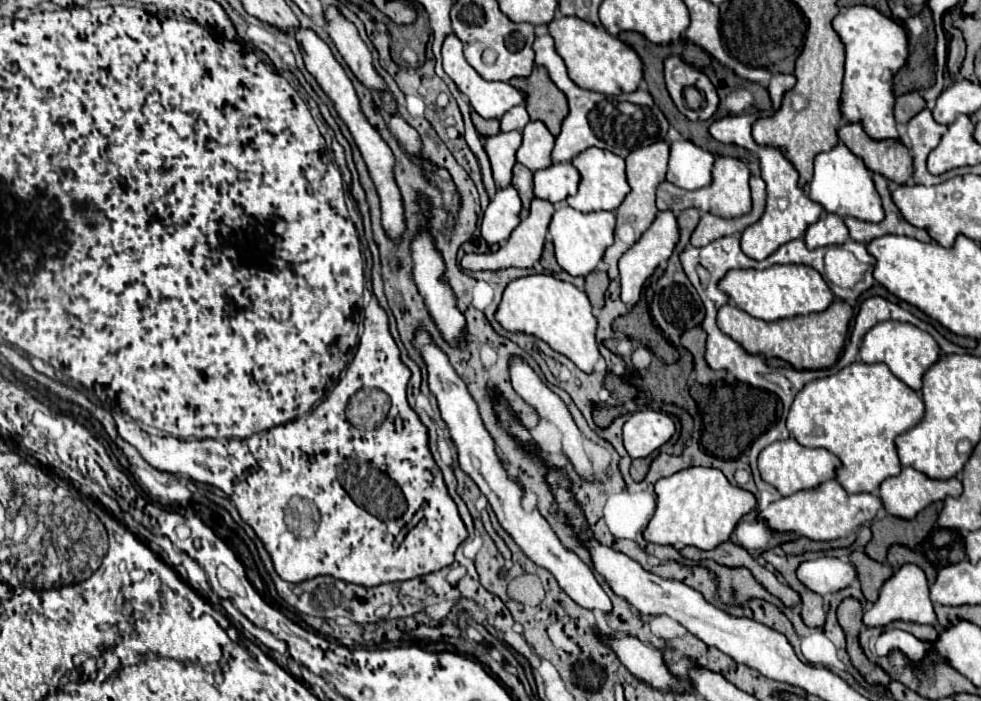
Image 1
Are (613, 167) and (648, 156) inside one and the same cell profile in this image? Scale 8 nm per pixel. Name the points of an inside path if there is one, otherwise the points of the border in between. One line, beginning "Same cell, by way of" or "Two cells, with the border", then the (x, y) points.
Two cells, with the border (614, 211), (617, 210), (617, 207), (621, 205), (623, 199), (625, 199), (630, 191), (625, 173), (624, 158)

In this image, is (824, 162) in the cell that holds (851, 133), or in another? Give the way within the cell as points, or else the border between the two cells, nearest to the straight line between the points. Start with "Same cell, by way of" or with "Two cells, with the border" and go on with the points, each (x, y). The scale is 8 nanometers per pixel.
Two cells, with the border (840, 141), (843, 141), (857, 157), (863, 159), (867, 169), (872, 171), (872, 173)

